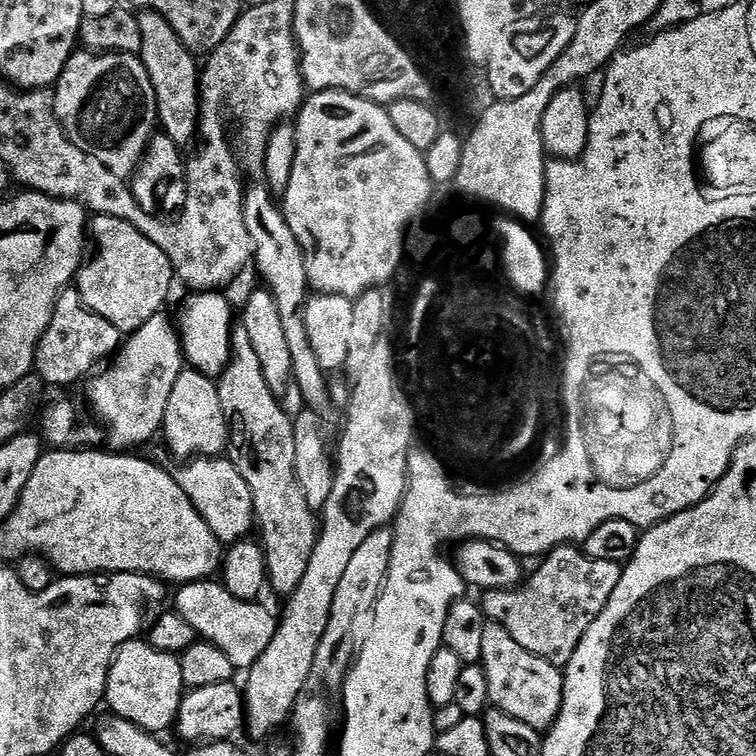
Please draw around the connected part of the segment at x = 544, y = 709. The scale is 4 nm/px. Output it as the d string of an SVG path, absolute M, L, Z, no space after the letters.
M491 622L482 630L482 658L479 665L484 669L486 682L490 686L490 704L500 708L510 718L518 718L518 722L526 722L526 726L534 726L542 734L547 733L558 718L562 698L564 697L564 674L546 658L538 658L538 654L530 654L530 650L522 650L510 634L502 626Z

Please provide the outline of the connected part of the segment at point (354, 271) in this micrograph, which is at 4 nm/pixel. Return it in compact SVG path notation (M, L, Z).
M312 92L301 104L294 123L296 125L294 170L290 174L288 188L282 194L282 207L286 222L290 226L290 230L294 230L294 234L304 251L308 283L317 293L351 298L360 297L364 292L375 289L377 286L383 286L382 284L386 283L392 275L391 280L401 271L406 247L404 239L408 236L408 227L411 226L412 219L427 206L428 199L432 196L432 189L434 189L431 174L428 172L425 153L418 151L414 146L410 146L410 142L406 142L406 138L402 138L402 134L398 134L394 122L390 122L390 114L385 105L375 104L366 98L358 98L349 92Z

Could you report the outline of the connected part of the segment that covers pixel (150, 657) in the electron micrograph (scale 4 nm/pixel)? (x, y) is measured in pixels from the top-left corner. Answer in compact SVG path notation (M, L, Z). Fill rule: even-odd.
M147 639L126 642L116 652L108 668L108 695L106 704L115 715L134 722L144 732L164 734L182 712L186 689L182 682L182 666L171 652L154 650Z

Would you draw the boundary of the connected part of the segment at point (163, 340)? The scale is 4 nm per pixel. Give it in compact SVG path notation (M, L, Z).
M161 314L150 318L146 326L131 333L121 343L111 363L87 381L92 412L108 427L116 443L113 445L144 444L155 432L157 435L163 429L170 390L174 390L174 382L178 382L181 372L186 368L177 325L173 321L171 324L166 316Z

